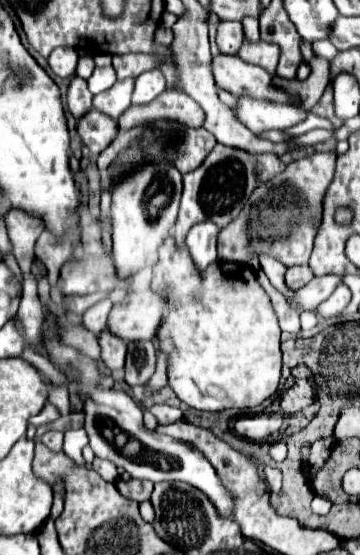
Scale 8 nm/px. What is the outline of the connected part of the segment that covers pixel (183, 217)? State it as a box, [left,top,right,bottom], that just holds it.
[175,145,287,249]

